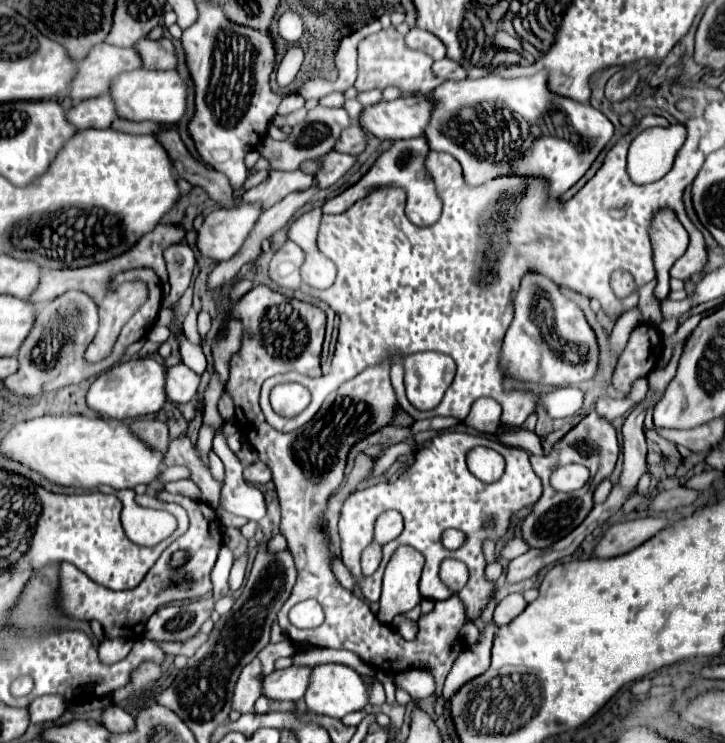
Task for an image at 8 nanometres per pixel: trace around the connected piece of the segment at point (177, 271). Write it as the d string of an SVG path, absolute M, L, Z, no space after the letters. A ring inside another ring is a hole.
M176 244L164 250L164 260L166 260L168 276L170 276L170 286L172 286L170 294L164 298L164 306L168 306L168 304L176 304L180 296L184 294L184 290L188 288L192 270L196 266L196 256L192 246Z

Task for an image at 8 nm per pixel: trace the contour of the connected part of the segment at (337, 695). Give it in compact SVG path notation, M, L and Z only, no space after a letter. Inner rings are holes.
M320 664L312 670L312 686L308 686L308 692L304 696L304 702L312 712L330 716L330 718L344 718L350 712L362 710L370 700L370 688L364 682L364 678L344 664Z

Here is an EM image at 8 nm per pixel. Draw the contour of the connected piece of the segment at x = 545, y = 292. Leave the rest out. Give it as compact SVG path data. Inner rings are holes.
M526 272L520 288L514 298L514 320L506 332L504 344L502 344L502 368L504 372L512 374L520 380L530 382L542 382L550 386L564 386L564 384L578 384L592 380L598 370L600 362L600 348L594 334L594 328L588 324L582 308L566 296L566 292L556 286L548 276L538 272Z

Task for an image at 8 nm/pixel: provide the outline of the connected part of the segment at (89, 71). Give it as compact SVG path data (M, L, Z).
M96 44L92 52L78 62L76 80L72 80L70 98L74 102L86 98L98 98L106 94L112 82L122 72L132 72L142 68L142 60L138 50L132 48L118 48L112 44Z

